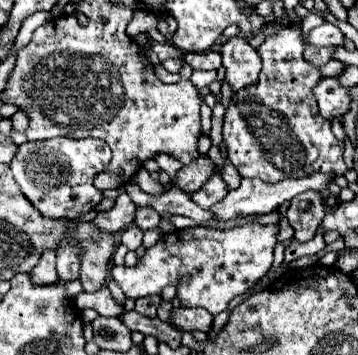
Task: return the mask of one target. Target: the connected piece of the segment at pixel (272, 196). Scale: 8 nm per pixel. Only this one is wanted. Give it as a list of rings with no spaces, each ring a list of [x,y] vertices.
[[[314,173],[314,175],[302,177],[302,179],[284,179],[284,181],[278,181],[278,183],[264,183],[260,179],[242,179],[238,189],[232,189],[220,203],[212,205],[212,213],[220,221],[228,221],[228,219],[236,219],[236,217],[246,217],[246,215],[270,213],[270,211],[278,209],[284,201],[290,201],[296,195],[300,195],[302,191],[308,191],[308,189],[326,191],[326,185],[332,179],[334,179],[334,175],[322,175],[322,173]]]

